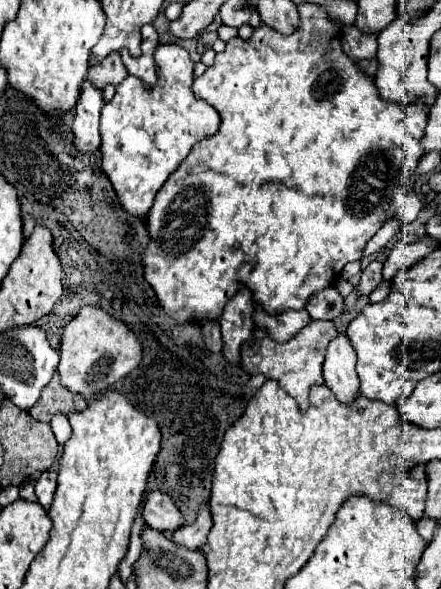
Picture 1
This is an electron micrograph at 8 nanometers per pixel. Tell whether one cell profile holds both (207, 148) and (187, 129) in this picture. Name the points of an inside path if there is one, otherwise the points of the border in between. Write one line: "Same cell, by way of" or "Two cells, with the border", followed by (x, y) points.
Two cells, with the border (183, 163), (185, 158), (191, 153), (193, 146), (203, 138), (216, 134), (221, 123)

